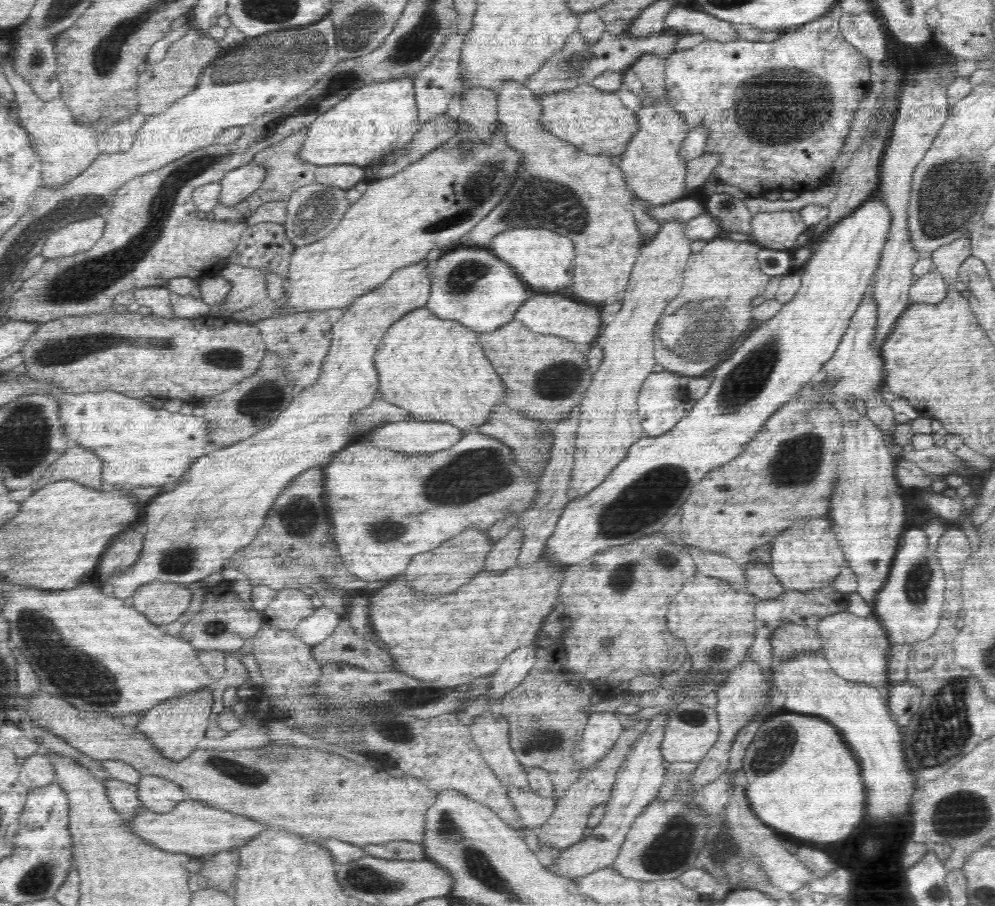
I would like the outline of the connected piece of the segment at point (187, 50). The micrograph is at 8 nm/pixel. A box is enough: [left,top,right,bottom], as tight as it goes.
[139,25,246,116]

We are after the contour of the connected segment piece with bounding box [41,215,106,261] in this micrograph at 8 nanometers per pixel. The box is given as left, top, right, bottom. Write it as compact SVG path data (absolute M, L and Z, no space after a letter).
M100 215L67 225L45 240L41 256L48 261L90 250L104 234L104 228L106 218Z

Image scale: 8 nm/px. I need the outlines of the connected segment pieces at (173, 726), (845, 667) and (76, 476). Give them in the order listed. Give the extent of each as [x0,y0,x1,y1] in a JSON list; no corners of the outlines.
[[134,686,214,760],[816,612,890,689],[29,446,102,490]]

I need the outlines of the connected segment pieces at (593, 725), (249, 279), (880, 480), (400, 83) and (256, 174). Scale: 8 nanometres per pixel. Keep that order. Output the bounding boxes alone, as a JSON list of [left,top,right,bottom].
[[576,712,623,772],[211,264,268,316],[828,404,906,610],[298,76,420,168],[219,160,268,206]]

